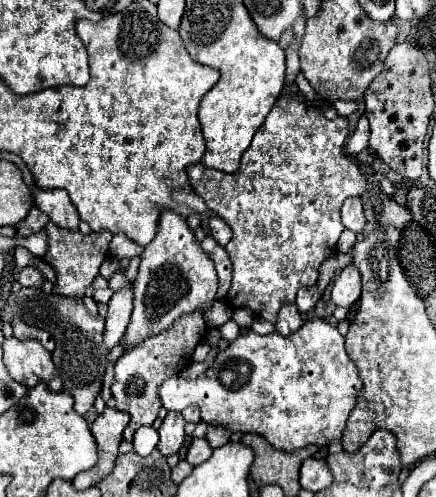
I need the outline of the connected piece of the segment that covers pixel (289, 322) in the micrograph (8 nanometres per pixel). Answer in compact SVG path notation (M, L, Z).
M286 303L284 307L280 307L278 311L278 321L276 321L276 331L280 335L290 335L292 331L300 329L302 325L302 317L300 317L300 311L296 309L294 303Z

